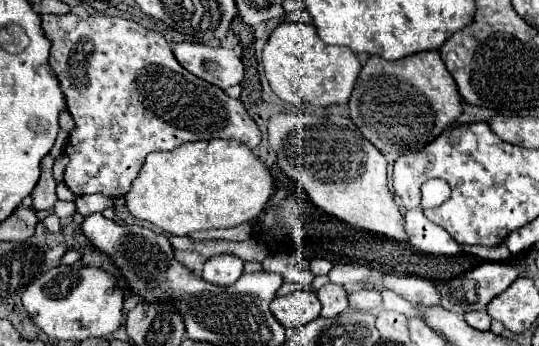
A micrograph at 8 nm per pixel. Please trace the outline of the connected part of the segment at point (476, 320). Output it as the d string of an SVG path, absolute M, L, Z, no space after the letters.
M486 310L468 312L468 314L464 316L464 320L466 320L472 328L476 328L476 330L490 330L490 322L492 322L492 318L488 316Z

